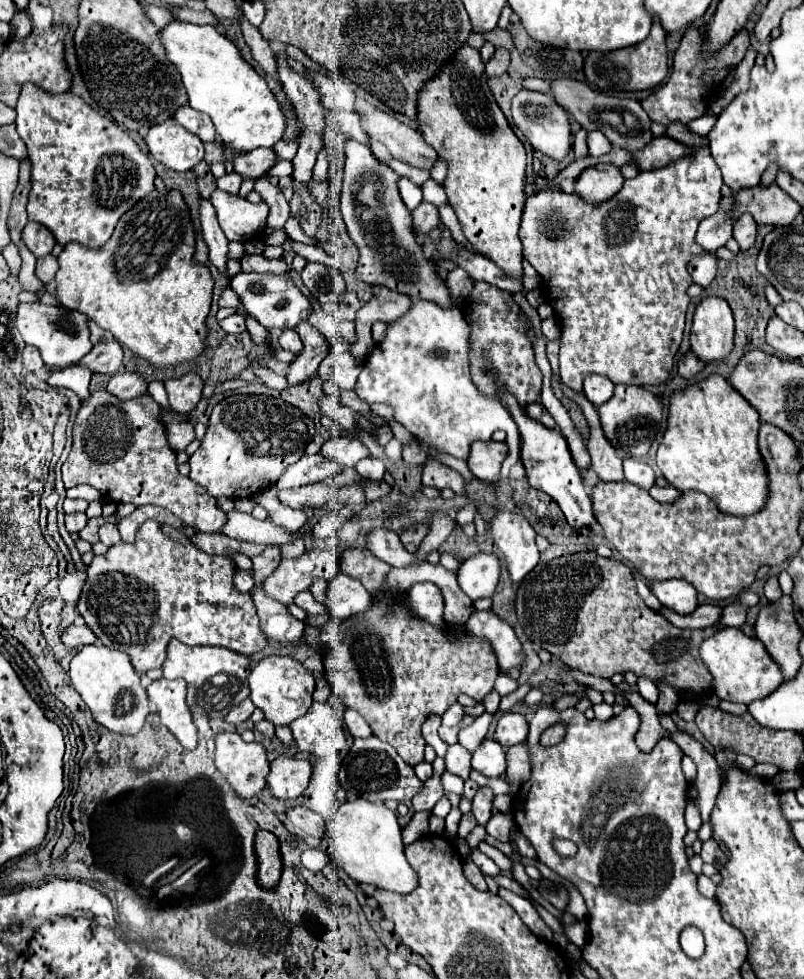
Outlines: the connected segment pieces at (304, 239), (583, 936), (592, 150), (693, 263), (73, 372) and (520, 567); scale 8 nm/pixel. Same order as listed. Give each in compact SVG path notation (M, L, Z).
M289 217L289 221L285 223L285 231L287 231L287 235L289 235L291 239L295 239L295 241L301 241L301 243L313 243L313 239L307 237L307 233L303 231L303 227L301 227L301 223L299 223L297 217Z
M561 919L559 921L570 942L582 947L589 940L589 927L586 919L576 920L570 925L566 925Z
M591 131L589 137L587 137L587 145L589 145L589 155L591 157L601 157L601 155L611 151L611 143L601 131Z
M701 253L701 255L693 255L693 259L687 265L693 283L707 287L715 275L717 275L717 257L713 253Z
M71 367L71 369L63 369L63 371L55 373L55 375L51 375L47 379L47 383L51 387L69 385L69 389L75 391L81 401L85 401L85 399L89 399L89 379L91 379L91 373L87 373L81 367Z
M499 511L491 519L491 535L505 557L511 581L519 583L539 563L535 529L523 515Z

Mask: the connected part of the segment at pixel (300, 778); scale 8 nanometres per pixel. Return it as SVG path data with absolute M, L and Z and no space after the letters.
M279 755L269 763L269 775L267 775L267 785L271 795L279 799L295 799L299 797L311 777L311 763L309 761L299 761L287 755Z

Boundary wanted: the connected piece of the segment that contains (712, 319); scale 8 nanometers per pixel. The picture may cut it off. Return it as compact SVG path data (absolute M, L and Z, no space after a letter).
M705 297L693 317L691 351L703 363L725 359L733 351L733 313L721 297Z

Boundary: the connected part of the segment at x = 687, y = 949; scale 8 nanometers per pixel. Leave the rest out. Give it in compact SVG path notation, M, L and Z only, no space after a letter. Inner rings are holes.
M693 926L686 927L682 931L680 945L685 954L692 959L700 958L705 951L703 934Z

